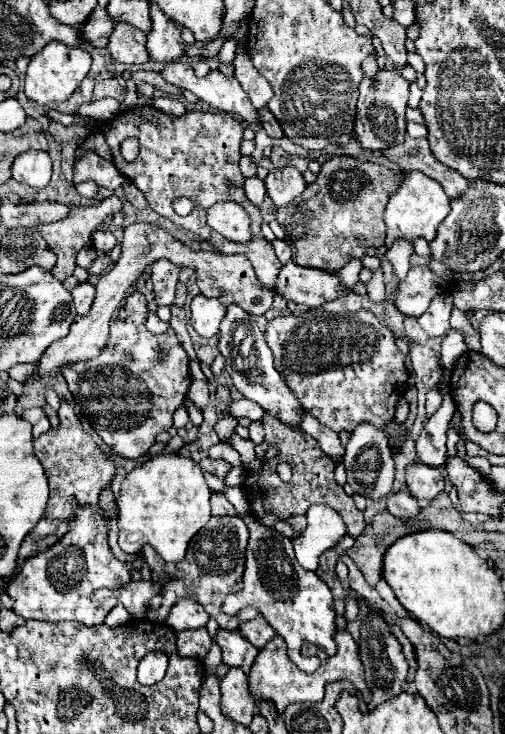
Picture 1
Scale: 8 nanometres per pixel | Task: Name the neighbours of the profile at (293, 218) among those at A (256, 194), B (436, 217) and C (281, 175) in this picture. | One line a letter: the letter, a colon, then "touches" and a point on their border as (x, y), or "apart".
A: apart
B: touches (386, 205)
C: touches (292, 200)

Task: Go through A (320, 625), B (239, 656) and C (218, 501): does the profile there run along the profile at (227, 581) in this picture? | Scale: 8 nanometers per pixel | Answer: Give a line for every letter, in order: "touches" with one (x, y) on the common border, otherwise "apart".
A: touches (247, 543)
B: touches (228, 629)
C: touches (225, 515)

